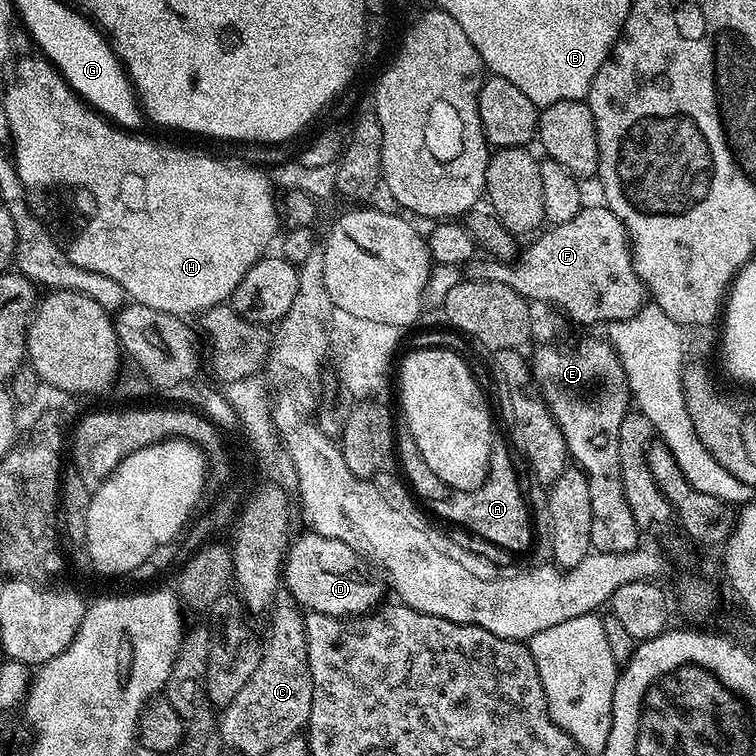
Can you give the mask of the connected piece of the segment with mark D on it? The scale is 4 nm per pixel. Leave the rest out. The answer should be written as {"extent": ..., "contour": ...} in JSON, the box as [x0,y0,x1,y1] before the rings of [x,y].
{"extent":[282,530,386,616],"contour":[[[311,530],[305,532],[305,536],[297,540],[295,537],[289,543],[286,553],[282,580],[288,595],[301,609],[327,616],[359,616],[373,611],[381,603],[380,595],[386,588],[368,573],[369,565],[364,557],[350,550],[346,542],[326,538]]]}

